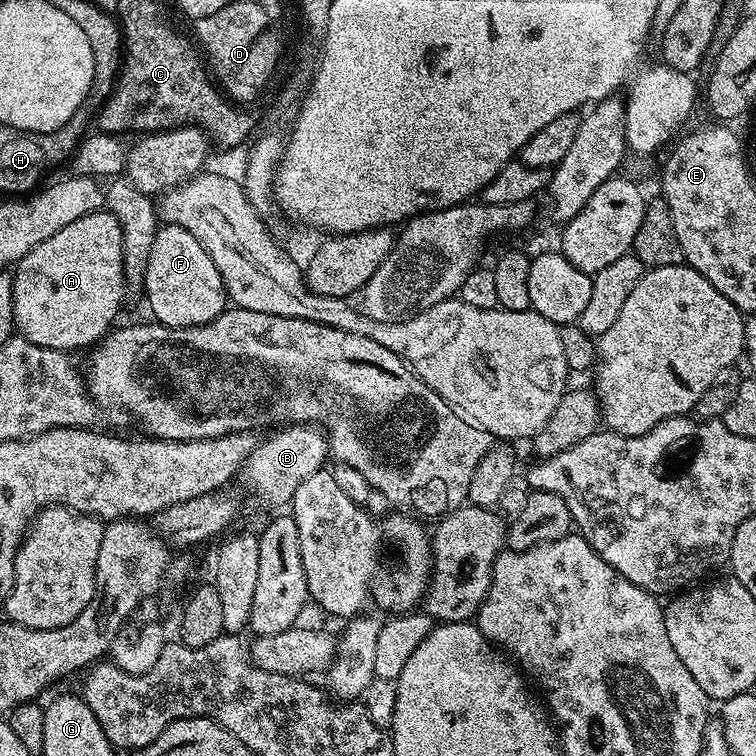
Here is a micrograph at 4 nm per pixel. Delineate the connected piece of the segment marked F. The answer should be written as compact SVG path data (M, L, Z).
M165 223L157 227L154 246L150 246L150 262L146 262L143 295L148 296L151 319L167 328L202 326L226 311L222 274L218 274L214 258L202 250L202 242L181 224Z

